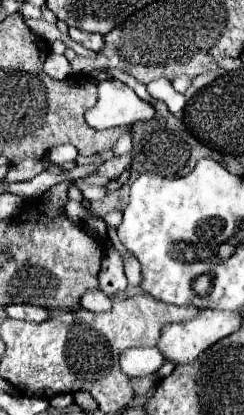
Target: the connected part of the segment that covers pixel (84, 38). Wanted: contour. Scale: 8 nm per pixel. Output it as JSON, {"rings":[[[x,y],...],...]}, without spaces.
{"rings":[[[70,27],[68,35],[72,37],[72,41],[80,43],[82,47],[86,47],[90,51],[100,51],[104,47],[104,39],[98,33],[88,33],[88,31],[82,31],[78,27]]]}

